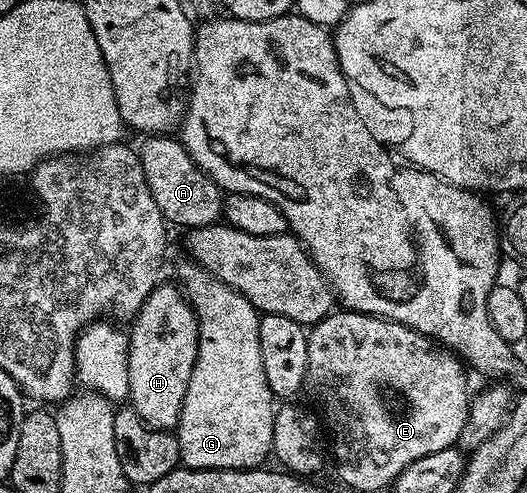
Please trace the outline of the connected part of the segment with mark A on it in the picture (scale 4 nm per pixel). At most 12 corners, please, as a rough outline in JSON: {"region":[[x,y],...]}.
{"region":[[175,136],[139,146],[165,222],[215,225],[226,197]]}

